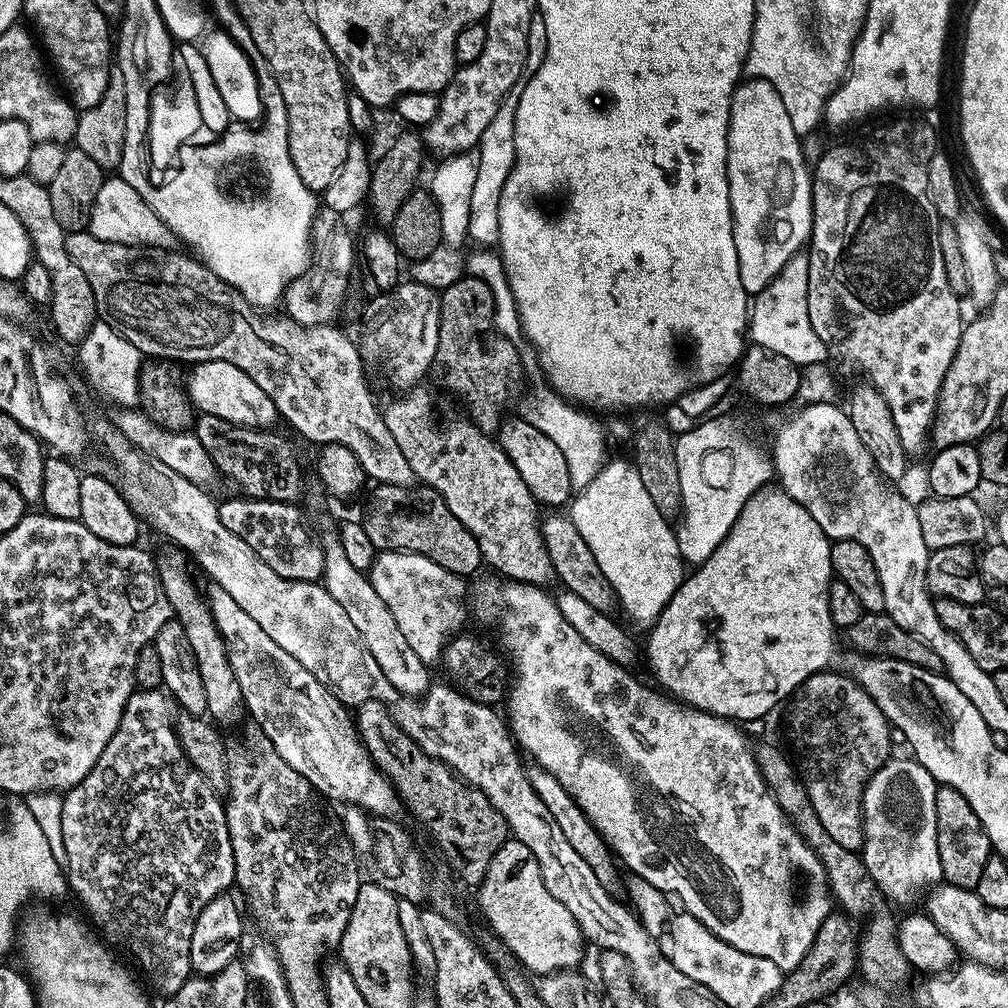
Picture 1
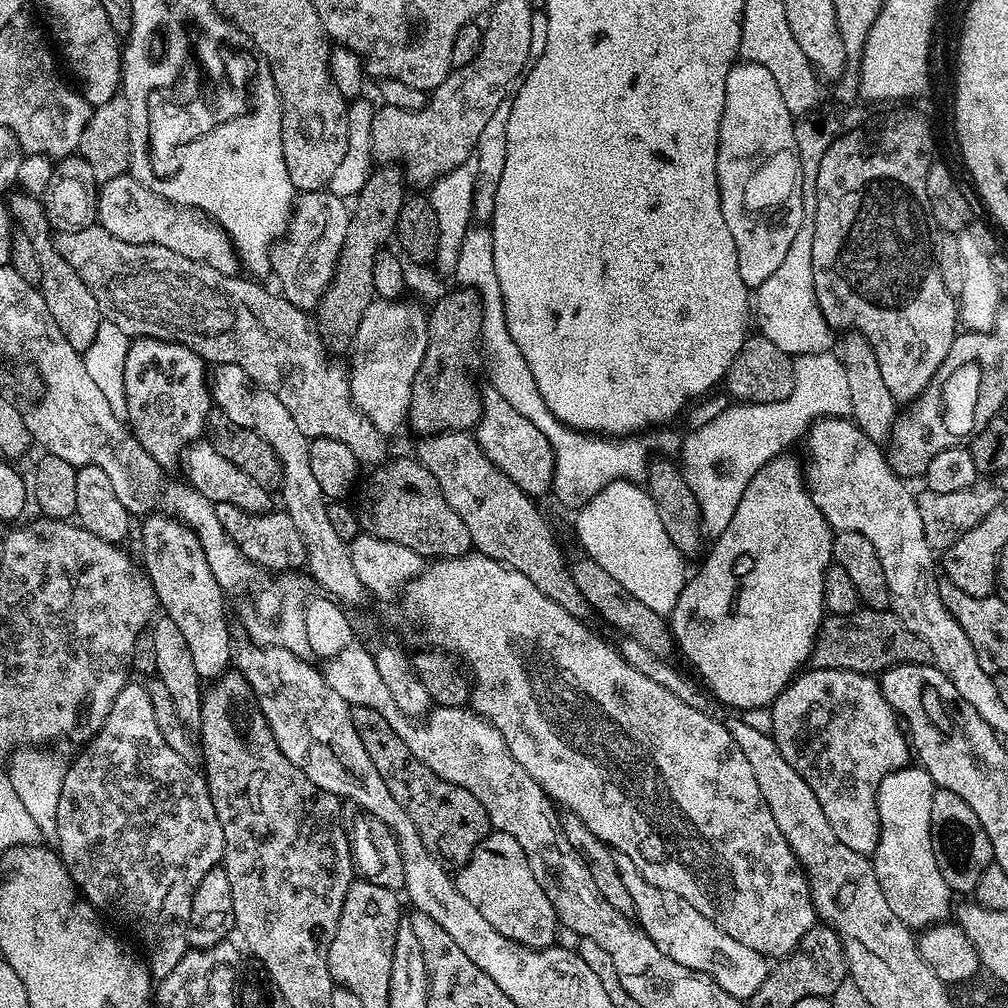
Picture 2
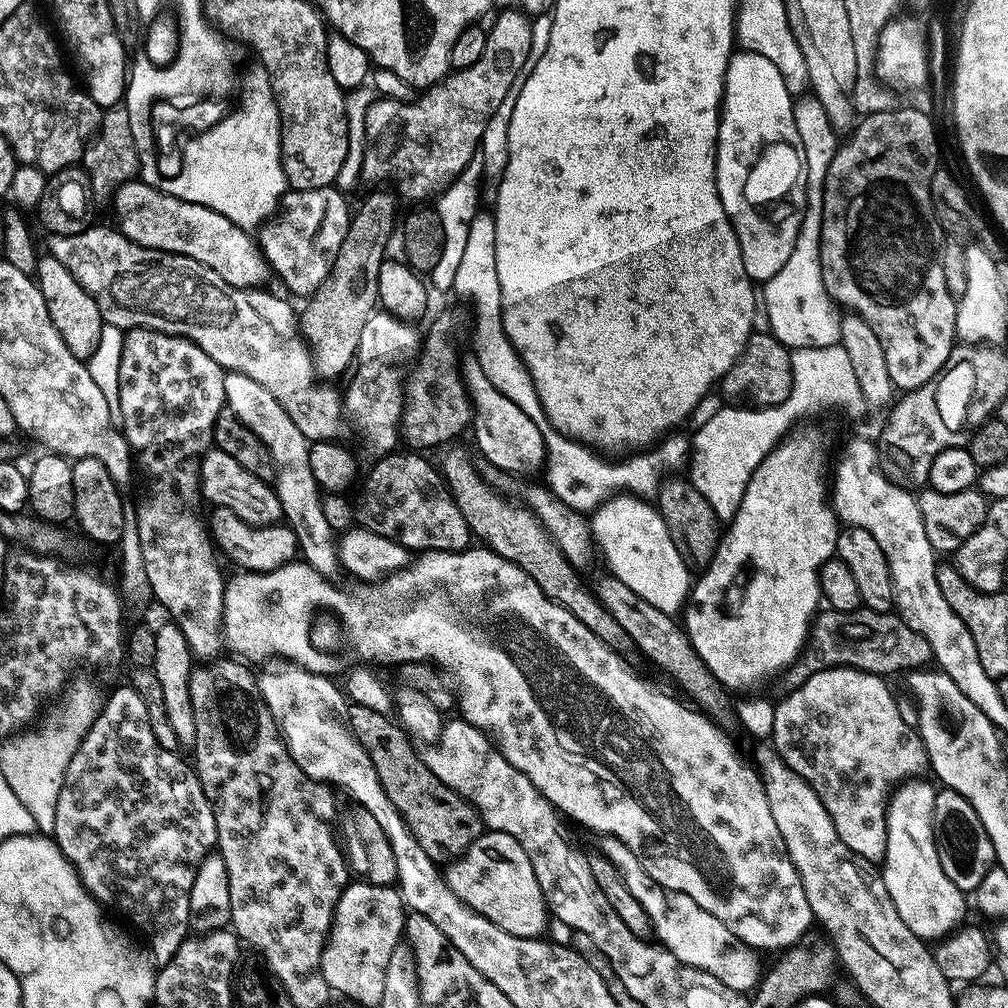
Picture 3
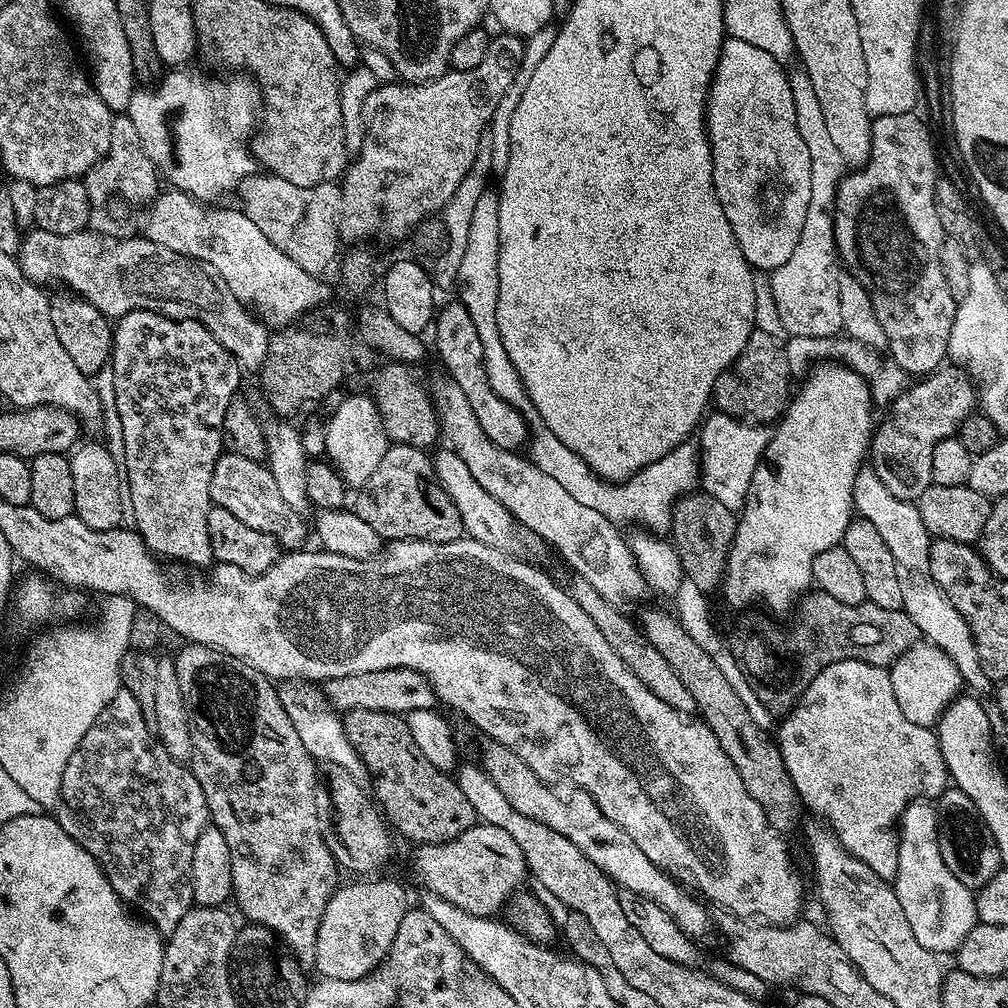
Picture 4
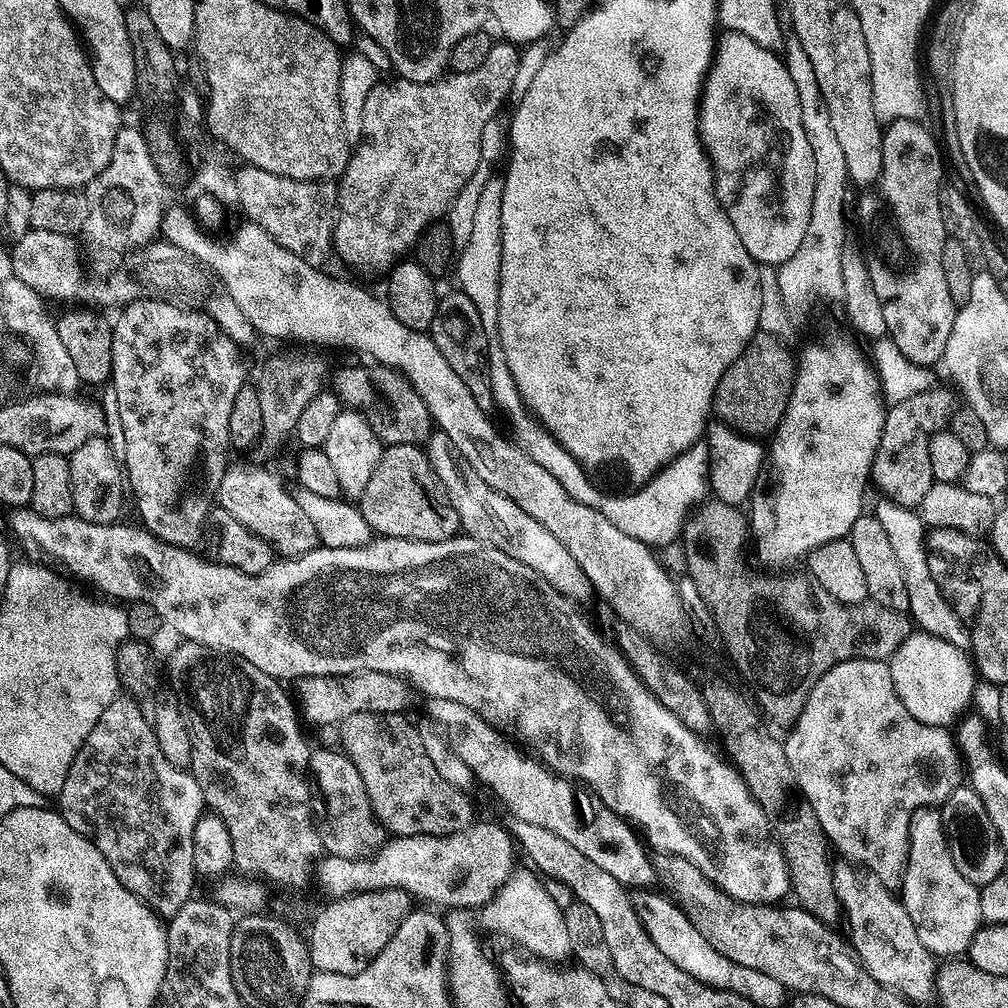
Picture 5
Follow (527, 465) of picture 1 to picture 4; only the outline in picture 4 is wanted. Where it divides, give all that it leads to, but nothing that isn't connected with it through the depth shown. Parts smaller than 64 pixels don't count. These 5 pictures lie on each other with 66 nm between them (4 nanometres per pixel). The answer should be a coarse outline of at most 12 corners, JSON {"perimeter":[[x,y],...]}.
{"perimeter":[[464,304],[434,317],[436,352],[494,446],[523,449],[528,425],[490,386]]}

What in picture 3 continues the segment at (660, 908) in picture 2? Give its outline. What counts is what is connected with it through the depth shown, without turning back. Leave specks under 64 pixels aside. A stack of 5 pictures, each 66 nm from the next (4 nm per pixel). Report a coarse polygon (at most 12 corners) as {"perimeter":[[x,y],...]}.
{"perimeter":[[614,836],[599,855],[638,898],[659,943],[735,992],[762,979],[757,949],[670,892]]}

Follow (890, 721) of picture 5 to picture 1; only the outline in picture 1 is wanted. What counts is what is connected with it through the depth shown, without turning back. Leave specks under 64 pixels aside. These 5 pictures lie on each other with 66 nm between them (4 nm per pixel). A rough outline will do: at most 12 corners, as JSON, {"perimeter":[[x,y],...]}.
{"perimeter":[[851,675],[787,705],[798,776],[838,846],[864,846],[864,786],[894,732]]}

